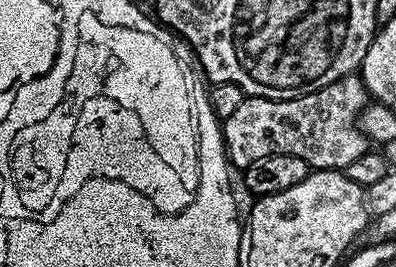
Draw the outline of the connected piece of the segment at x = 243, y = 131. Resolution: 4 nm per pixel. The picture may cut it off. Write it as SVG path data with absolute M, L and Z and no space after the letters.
M350 73L318 92L294 100L245 97L243 104L222 122L224 149L229 163L243 172L267 154L302 156L312 170L347 171L358 156L369 153L370 143L357 122L369 94L357 73Z

